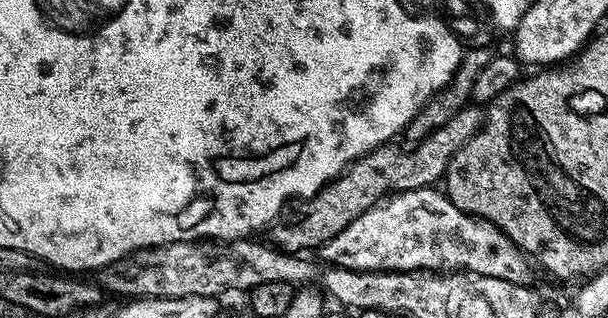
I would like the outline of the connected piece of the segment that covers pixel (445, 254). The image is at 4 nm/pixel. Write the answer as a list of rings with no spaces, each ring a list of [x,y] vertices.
[[[437,187],[395,192],[372,205],[360,218],[348,222],[336,238],[324,242],[316,250],[323,265],[351,268],[357,272],[417,272],[419,270],[461,270],[484,274],[488,278],[504,278],[517,284],[529,281],[531,261],[492,222],[470,216],[447,198]]]

